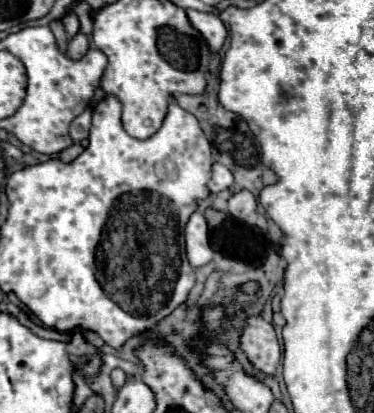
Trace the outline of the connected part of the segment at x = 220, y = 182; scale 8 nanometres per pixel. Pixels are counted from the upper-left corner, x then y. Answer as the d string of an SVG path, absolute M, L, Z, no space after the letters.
M214 163L214 167L212 167L212 179L210 179L210 183L208 183L210 191L216 195L216 193L232 187L232 183L234 183L232 171L230 171L228 167L220 165L220 163Z

